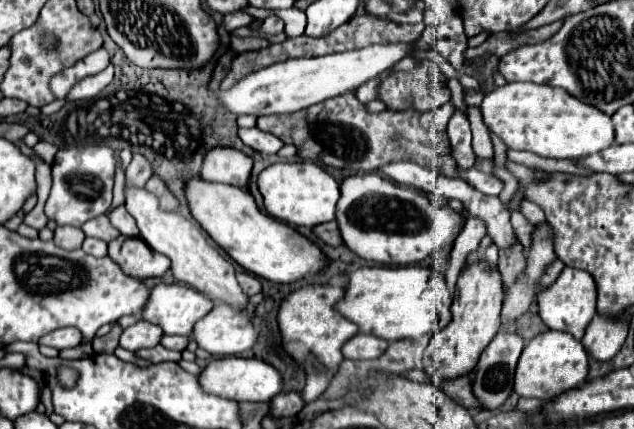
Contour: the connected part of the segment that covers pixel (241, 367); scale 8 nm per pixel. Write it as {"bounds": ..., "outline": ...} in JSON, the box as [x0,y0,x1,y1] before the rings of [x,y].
{"bounds":[199,357,283,401],"outline":[[[225,357],[211,361],[199,375],[201,387],[213,395],[221,395],[233,401],[271,401],[283,389],[281,373],[261,359],[245,359],[245,357]]]}

